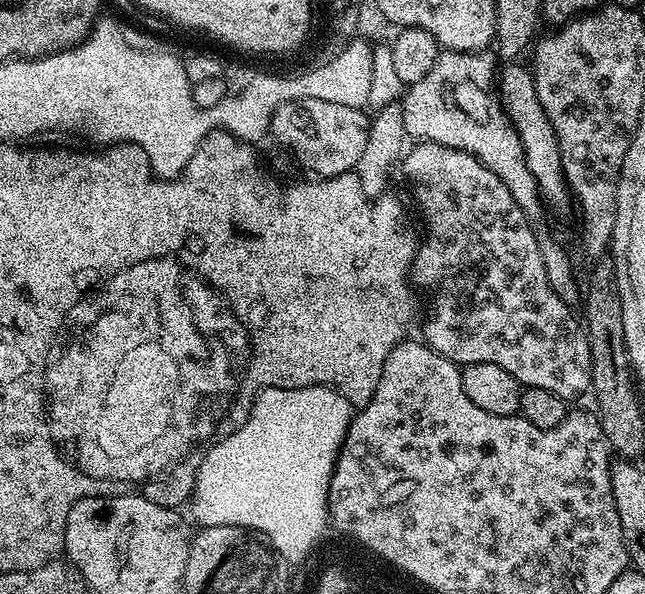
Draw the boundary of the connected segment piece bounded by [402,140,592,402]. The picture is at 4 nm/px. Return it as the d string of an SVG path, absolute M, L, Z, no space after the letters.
M429 140L416 142L405 151L402 157L402 168L412 183L412 192L416 195L416 204L424 215L424 228L428 233L422 236L416 250L416 263L410 273L410 280L421 293L428 295L428 317L424 320L423 343L435 350L439 356L446 358L452 364L463 366L477 364L478 362L494 362L494 366L502 366L502 370L514 374L514 378L524 388L537 388L550 390L550 394L558 394L562 399L572 402L575 396L587 393L592 387L592 359L588 335L584 333L583 323L572 313L573 309L550 286L546 276L546 266L542 262L542 250L537 233L532 233L528 228L520 228L526 224L524 211L514 202L510 190L500 181L498 174L490 170L476 156L466 154L462 150L454 150L450 146L435 144Z

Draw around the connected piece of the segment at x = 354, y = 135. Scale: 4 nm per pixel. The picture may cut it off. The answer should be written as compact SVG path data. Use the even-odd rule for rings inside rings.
M294 98L294 102L282 102L282 106L274 110L270 136L278 143L285 144L292 151L293 158L306 171L312 172L308 174L316 178L327 178L341 176L356 169L362 158L362 149L366 146L369 123L370 116L364 108L342 106L342 102L322 102L322 98Z

